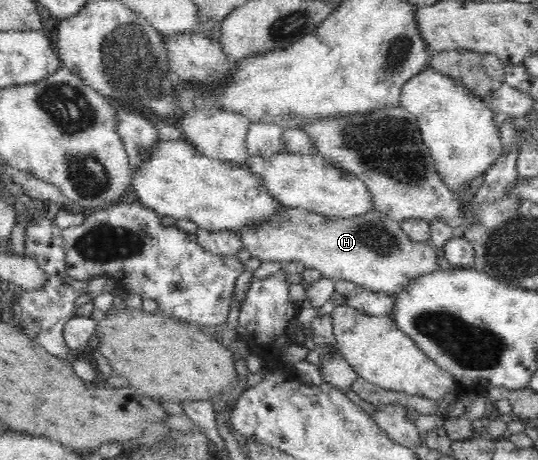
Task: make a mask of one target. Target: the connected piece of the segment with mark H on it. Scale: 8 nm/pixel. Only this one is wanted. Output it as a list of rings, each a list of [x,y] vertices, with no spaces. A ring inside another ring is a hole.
[[[300,208],[280,209],[278,223],[248,227],[238,233],[251,257],[261,262],[301,261],[307,268],[316,268],[323,277],[346,280],[370,293],[388,294],[394,299],[414,281],[440,269],[432,243],[412,241],[402,231],[399,221],[387,214],[368,211],[366,215],[340,219],[325,217]]]

